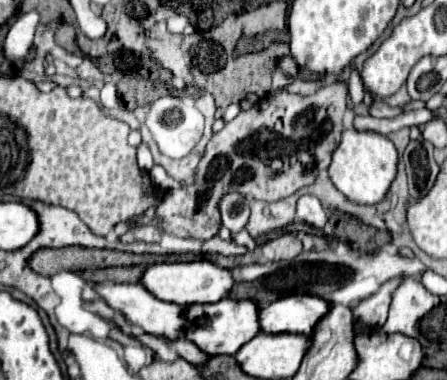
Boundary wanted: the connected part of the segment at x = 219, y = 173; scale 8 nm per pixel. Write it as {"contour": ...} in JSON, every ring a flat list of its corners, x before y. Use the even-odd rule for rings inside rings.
{"contour":[[338,82,320,88,312,96,296,96,296,94,288,94,286,90,278,90,274,98,262,98,252,108,240,112,232,122,226,122,226,126,212,136,204,152,204,158,200,160,198,178,194,184,166,192,164,200,156,210,160,228,174,236,208,240,216,236,220,228,220,212,216,210,216,202,222,194,240,192,256,200,274,202,294,194,302,186,312,184,318,172,328,168,332,150,340,142,340,134,344,128,342,124,344,112,346,112,346,86]]}

